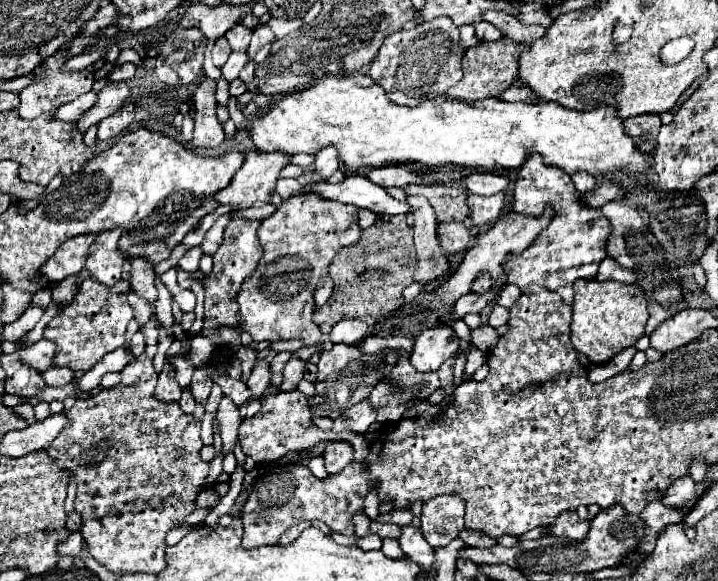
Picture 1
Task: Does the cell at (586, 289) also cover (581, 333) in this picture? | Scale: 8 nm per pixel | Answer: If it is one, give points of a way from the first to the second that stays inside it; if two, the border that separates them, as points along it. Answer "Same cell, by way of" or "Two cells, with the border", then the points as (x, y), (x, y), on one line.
Same cell, by way of (590, 311)

